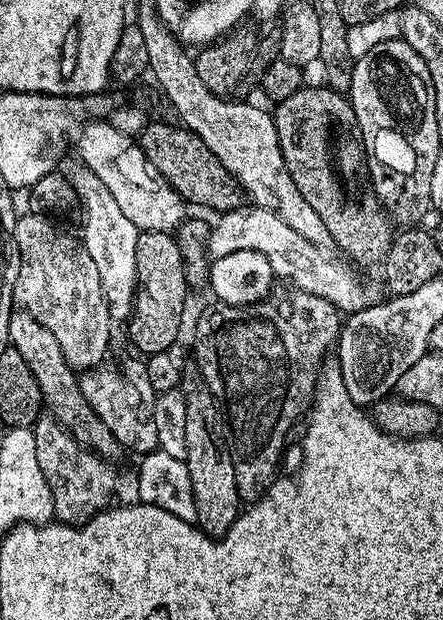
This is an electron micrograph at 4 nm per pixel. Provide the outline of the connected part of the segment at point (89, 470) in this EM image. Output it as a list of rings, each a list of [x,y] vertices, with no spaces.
[[[39,417],[33,432],[36,440],[36,464],[40,464],[40,472],[44,472],[44,480],[50,489],[53,517],[68,526],[81,526],[107,509],[110,470],[106,466],[109,465],[93,450],[74,439],[53,417]]]

